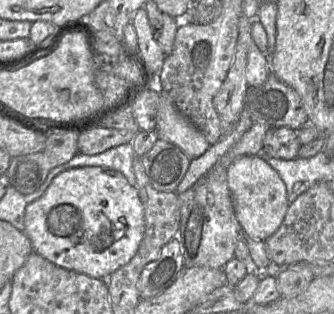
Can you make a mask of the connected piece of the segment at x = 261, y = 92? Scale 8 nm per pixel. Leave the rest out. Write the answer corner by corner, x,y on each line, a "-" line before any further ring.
271,72
259,86
248,86
244,107
253,123
296,130
309,120
298,92

